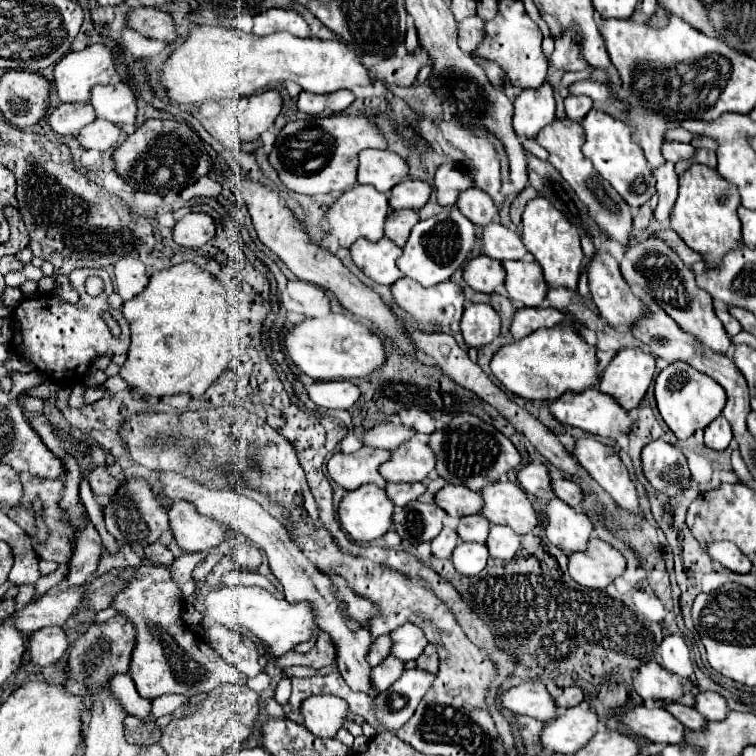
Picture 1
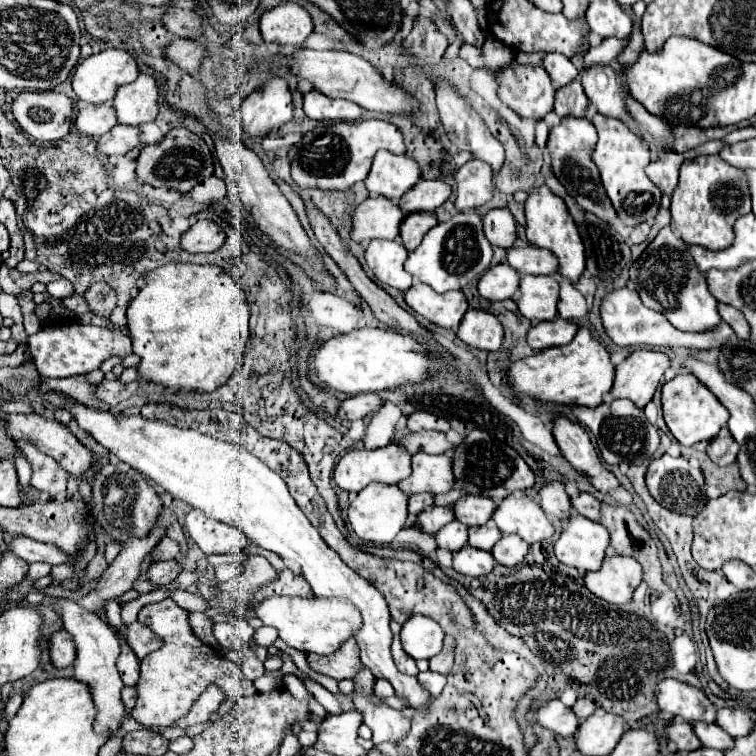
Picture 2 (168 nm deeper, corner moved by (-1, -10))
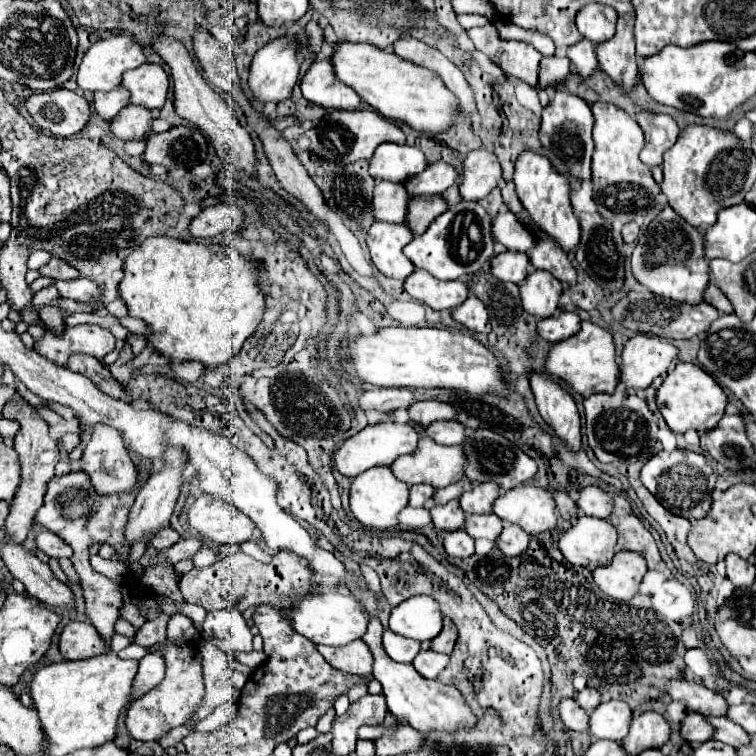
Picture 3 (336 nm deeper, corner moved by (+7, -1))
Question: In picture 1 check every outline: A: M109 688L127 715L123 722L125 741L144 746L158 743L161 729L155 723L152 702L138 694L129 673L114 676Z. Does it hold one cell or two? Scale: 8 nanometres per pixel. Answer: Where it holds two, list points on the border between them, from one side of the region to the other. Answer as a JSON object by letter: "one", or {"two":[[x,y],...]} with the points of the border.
{"A":{"two":[[127,716],[137,716],[143,719],[153,717]]}}

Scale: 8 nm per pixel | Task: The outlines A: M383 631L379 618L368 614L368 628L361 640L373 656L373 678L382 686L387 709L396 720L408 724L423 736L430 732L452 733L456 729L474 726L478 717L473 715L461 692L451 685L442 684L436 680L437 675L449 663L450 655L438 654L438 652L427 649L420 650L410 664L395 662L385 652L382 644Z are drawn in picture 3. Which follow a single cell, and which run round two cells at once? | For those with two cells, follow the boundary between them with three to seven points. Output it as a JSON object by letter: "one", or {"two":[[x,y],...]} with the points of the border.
{"A":{"two":[[412,662],[412,665],[423,676],[435,679]]}}

